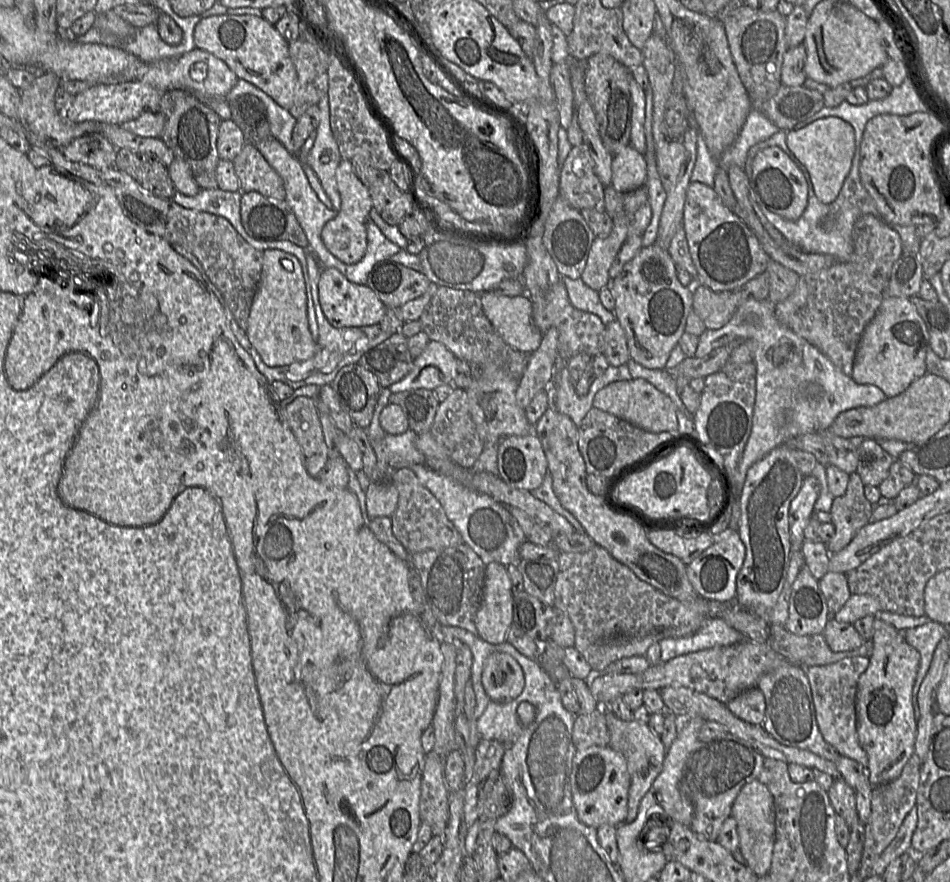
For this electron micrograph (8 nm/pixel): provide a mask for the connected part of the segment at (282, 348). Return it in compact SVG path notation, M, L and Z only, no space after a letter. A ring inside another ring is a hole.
M265 250L262 257L261 278L244 332L263 362L270 367L286 366L307 360L315 355L317 343L313 341L309 329L306 285L301 263L294 255L280 250Z

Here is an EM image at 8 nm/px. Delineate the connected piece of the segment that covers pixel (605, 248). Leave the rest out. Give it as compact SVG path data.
M615 217L611 233L605 238L594 238L580 277L589 288L595 291L607 288L611 280L609 270L626 241L630 217Z

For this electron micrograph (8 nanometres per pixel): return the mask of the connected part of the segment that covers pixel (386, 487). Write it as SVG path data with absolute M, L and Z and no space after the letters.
M372 482L365 495L366 511L371 520L393 515L397 507L398 491L391 482Z

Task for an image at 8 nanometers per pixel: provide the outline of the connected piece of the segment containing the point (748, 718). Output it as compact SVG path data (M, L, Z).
M754 687L738 694L726 706L739 719L753 725L761 725L765 715L766 700L764 694Z

